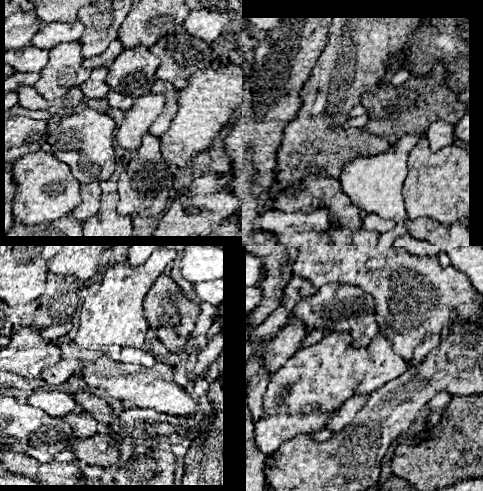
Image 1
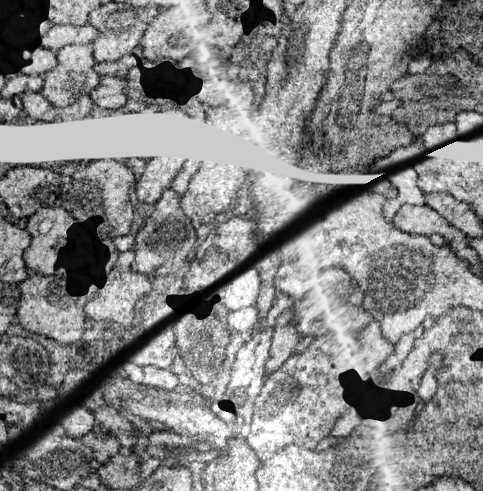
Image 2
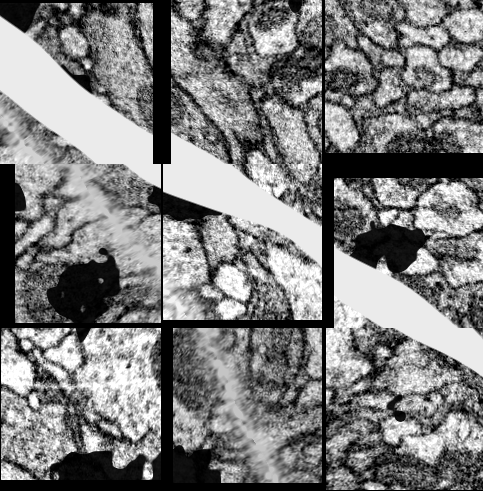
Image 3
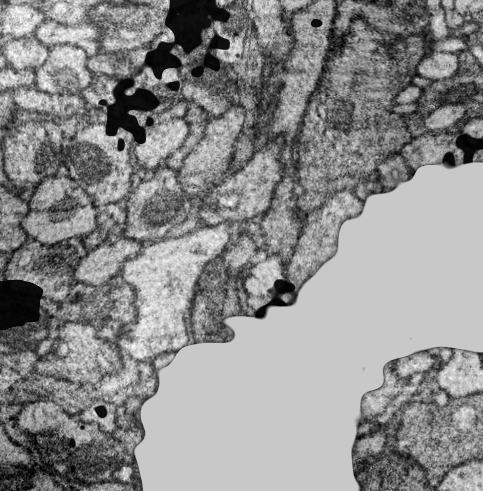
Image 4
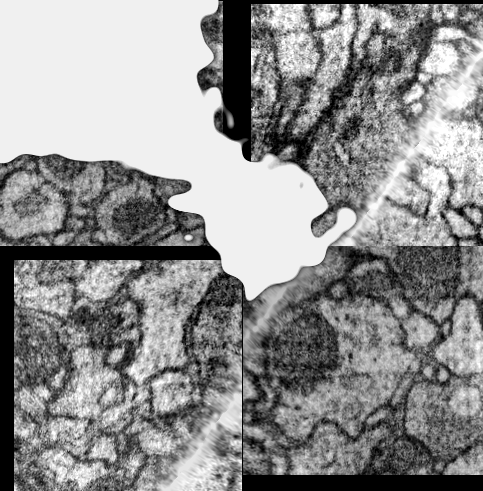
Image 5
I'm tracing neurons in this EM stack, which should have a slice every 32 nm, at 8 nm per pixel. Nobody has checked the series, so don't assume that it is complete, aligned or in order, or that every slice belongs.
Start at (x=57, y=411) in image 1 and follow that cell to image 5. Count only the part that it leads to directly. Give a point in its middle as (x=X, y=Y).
(x=105, y=448)

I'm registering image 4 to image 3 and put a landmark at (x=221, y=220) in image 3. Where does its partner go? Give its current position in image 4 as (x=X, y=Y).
(x=276, y=209)

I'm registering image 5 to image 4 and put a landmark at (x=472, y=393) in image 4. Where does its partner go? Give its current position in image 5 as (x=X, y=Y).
(x=474, y=373)

